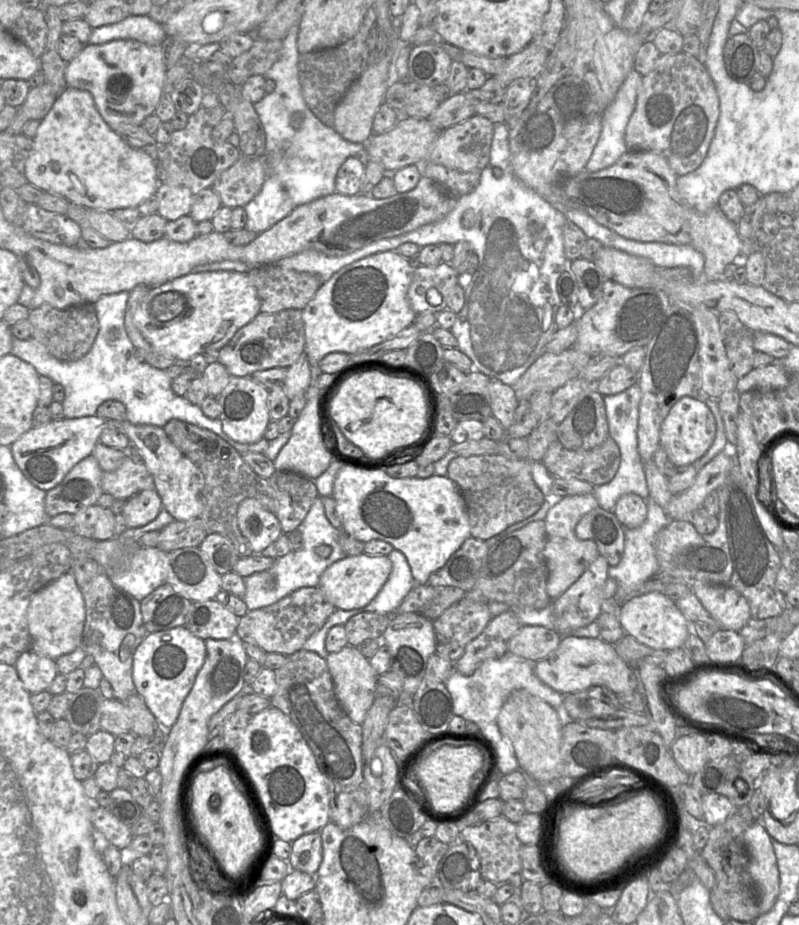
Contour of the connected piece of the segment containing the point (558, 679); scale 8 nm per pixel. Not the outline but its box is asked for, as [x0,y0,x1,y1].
[534,635,636,695]

